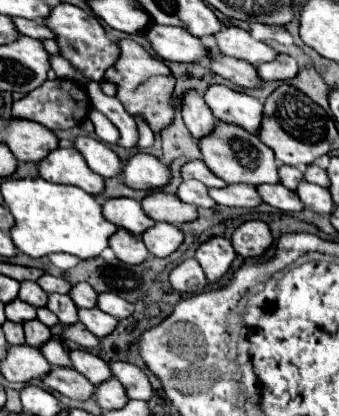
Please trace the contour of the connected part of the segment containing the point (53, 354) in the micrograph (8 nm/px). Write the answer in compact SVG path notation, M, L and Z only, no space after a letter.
M58 340L46 342L40 352L44 354L44 358L46 358L52 366L62 366L62 368L70 368L70 366L72 366L68 352L62 348L62 344L60 344Z

